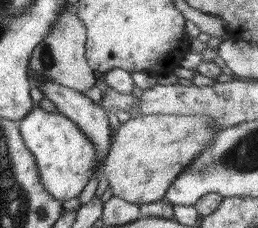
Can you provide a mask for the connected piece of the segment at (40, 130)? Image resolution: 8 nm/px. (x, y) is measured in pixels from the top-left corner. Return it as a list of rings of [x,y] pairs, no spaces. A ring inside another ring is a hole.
[[[33,108],[17,125],[26,149],[36,161],[41,182],[51,198],[64,202],[79,197],[94,170],[96,149],[90,143],[90,138],[64,115],[48,113],[41,108]]]

